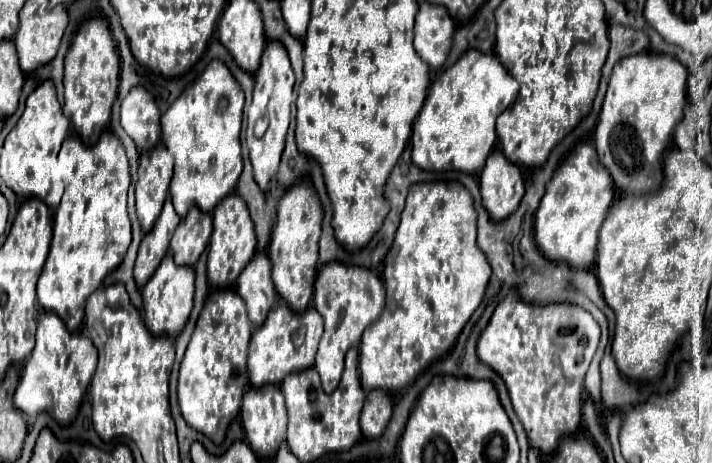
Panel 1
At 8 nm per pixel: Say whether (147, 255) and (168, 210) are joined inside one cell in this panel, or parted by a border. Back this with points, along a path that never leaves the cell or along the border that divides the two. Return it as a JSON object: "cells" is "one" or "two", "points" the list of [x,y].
{"cells":"one","points":[[146,255],[145,242],[154,242]]}

